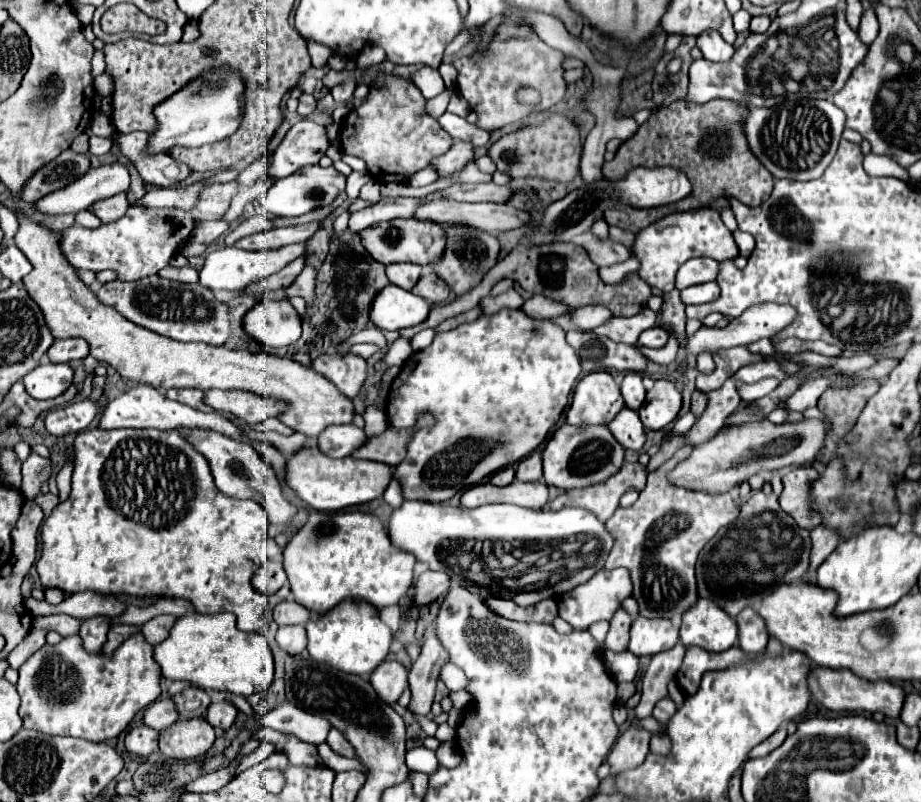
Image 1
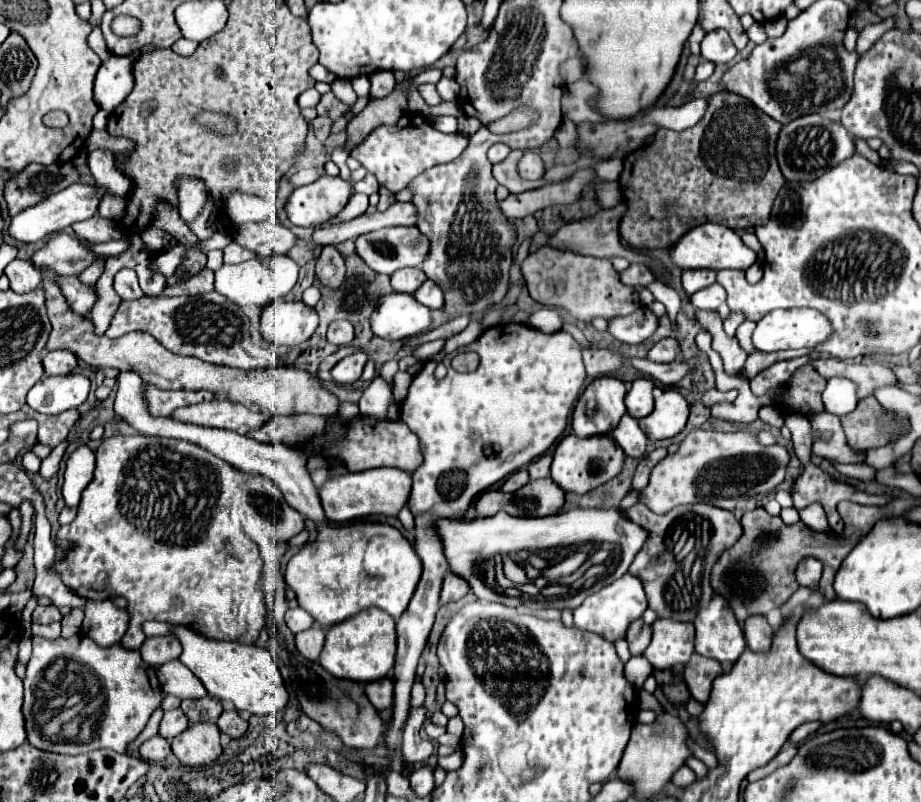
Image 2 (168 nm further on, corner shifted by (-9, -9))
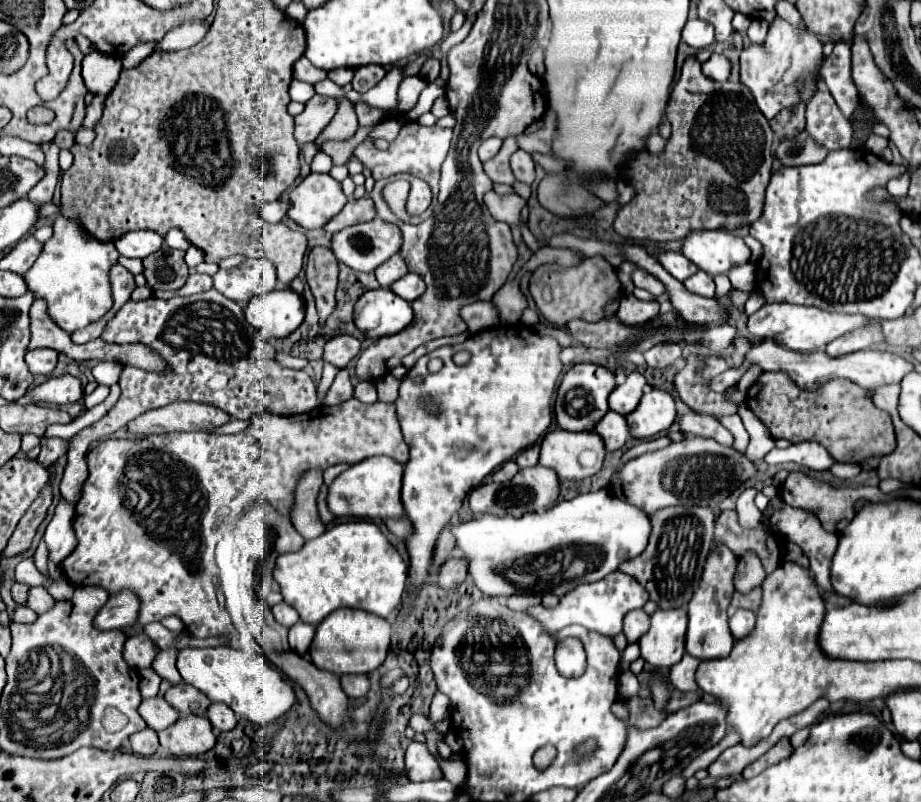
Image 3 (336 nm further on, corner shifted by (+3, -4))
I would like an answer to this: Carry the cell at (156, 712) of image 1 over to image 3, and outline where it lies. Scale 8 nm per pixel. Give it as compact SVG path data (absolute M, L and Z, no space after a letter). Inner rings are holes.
M164 697L142 699L138 713L146 721L146 725L154 731L162 731L178 721L178 711L170 703L166 703Z

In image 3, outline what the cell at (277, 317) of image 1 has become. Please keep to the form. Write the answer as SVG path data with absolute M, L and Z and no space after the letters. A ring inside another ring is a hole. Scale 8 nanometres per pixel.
M274 289L254 297L246 309L246 321L264 337L286 337L304 321L304 299L288 289Z

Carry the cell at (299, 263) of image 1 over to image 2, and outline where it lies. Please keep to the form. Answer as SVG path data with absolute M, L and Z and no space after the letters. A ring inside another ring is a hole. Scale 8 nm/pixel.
M324 246L320 256L316 258L316 276L322 284L330 288L338 288L344 280L344 258L334 246Z

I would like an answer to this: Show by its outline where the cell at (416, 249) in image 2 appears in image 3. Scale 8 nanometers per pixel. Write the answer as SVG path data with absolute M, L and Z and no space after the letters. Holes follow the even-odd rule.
M378 217L368 223L358 223L352 227L346 227L332 235L330 249L336 255L338 261L352 267L354 271L374 271L378 265L388 261L394 253L398 253L402 247L402 233L396 225L384 223Z

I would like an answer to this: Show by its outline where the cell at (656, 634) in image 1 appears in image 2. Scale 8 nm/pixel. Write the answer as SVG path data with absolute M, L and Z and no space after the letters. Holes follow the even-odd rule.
M656 620L652 624L652 642L644 656L654 668L674 668L686 664L694 652L694 626L690 622Z

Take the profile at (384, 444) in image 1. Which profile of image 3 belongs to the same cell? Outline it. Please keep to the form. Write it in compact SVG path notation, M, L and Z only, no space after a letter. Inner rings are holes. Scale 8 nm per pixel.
M348 399L348 401L344 401L344 403L340 403L340 405L334 405L334 407L326 407L326 405L322 405L322 407L316 407L316 409L312 409L310 413L304 413L304 415L300 415L300 417L278 417L278 415L274 415L274 413L254 413L254 417L250 419L250 425L244 429L244 431L240 431L240 433L236 433L236 435L212 435L212 433L168 433L168 435L150 435L150 437L146 437L146 439L140 439L140 441L126 441L126 439L108 439L108 441L104 441L104 443L100 443L98 447L94 447L90 453L88 453L88 471L90 471L90 475L88 475L88 479L86 479L86 483L84 483L84 489L82 489L82 497L80 497L80 501L76 503L76 519L74 519L74 531L76 531L76 539L78 539L78 545L76 545L76 549L66 557L66 561L62 561L62 571L64 571L64 575L68 577L68 581L74 585L74 587L85 587L85 586L97 586L104 587L106 591L110 591L110 593L116 593L116 591L120 591L120 589L134 589L134 593L140 597L140 601L142 601L142 607L140 607L140 617L138 617L138 631L136 633L140 633L142 631L142 627L146 625L146 623L152 623L152 621L160 621L160 619L164 619L164 617L168 617L168 615L176 615L176 617L180 617L182 619L182 623L184 623L184 627L186 627L186 631L192 635L192 637L200 637L200 639L206 639L206 637L224 637L224 645L218 646L226 646L228 647L236 647L238 649L238 643L234 643L236 641L236 630L239 633L239 640L241 647L242 645L245 647L247 644L247 637L253 637L252 631L250 631L250 627L246 625L246 621L244 621L244 617L240 617L240 611L237 607L234 607L234 593L236 593L236 587L240 587L240 581L244 583L244 581L248 581L250 579L250 573L244 573L244 571L258 571L258 575L260 575L260 571L266 571L268 567L260 567L262 563L266 563L266 561L260 561L262 557L268 557L266 553L268 551L236 551L236 549L240 549L240 541L236 541L236 537L234 537L234 533L232 533L232 529L234 529L234 525L236 525L236 521L238 521L238 517L240 517L240 513L246 513L244 509L246 507L252 507L254 503L258 503L258 501L268 501L270 505L274 505L274 509L278 509L282 515L286 515L286 517L290 517L290 511L292 511L292 505L294 505L294 491L296 491L296 485L298 485L298 479L300 479L300 475L304 473L304 471L308 471L308 469L318 469L318 471L324 471L326 467L332 467L332 465L336 465L336 463L348 463L348 465L354 465L354 463L360 463L360 461L364 461L364 459L368 459L368 457L374 457L374 455L388 455L388 457L392 457L392 459L396 459L398 463L406 463L410 457L408 457L408 447L404 445L404 439L402 439L402 431L400 431L400 425L398 425L398 417L396 417L396 405L394 403L374 403L374 405L366 405L366 403L360 403L358 399Z

